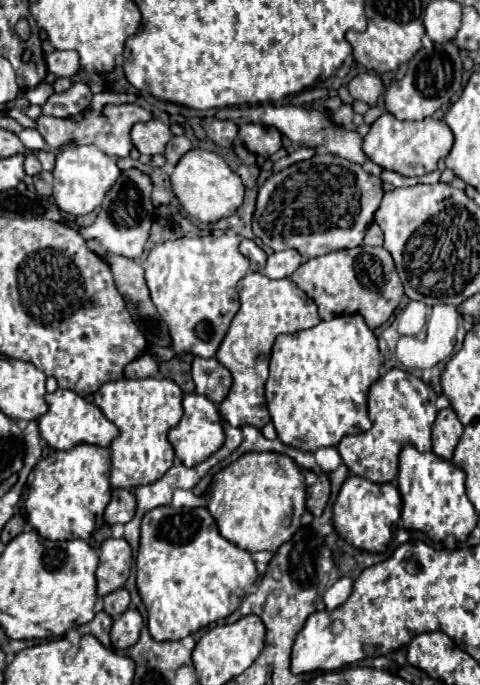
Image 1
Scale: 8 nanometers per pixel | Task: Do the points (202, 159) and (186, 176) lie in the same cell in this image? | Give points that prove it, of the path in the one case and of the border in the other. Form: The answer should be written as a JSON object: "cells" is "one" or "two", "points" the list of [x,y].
{"cells":"one","points":[[196,171]]}

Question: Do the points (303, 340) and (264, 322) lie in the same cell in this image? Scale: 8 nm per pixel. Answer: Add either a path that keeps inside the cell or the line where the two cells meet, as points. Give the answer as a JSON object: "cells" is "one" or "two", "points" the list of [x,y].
{"cells":"two","points":[[269,412],[265,397],[265,385],[269,376],[270,358],[275,339],[282,334],[297,333],[297,331],[315,327],[322,320]]}

